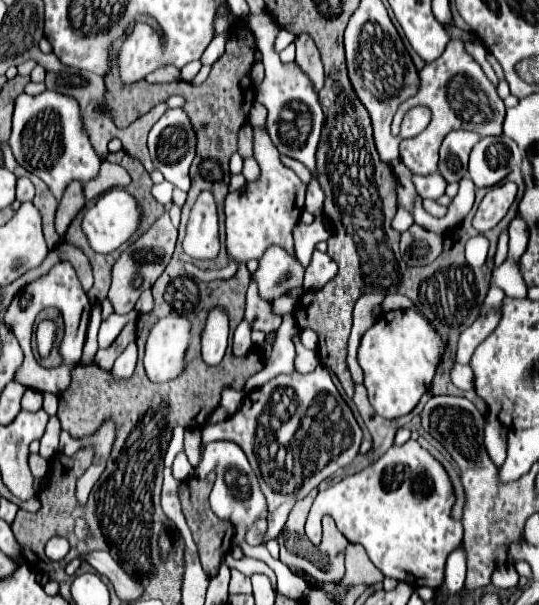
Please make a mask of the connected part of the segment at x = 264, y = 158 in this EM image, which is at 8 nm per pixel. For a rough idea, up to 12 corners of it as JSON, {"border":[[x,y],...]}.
{"border":[[253,127],[257,181],[225,197],[223,269],[189,277],[231,275],[279,245],[293,253],[305,183]]}

